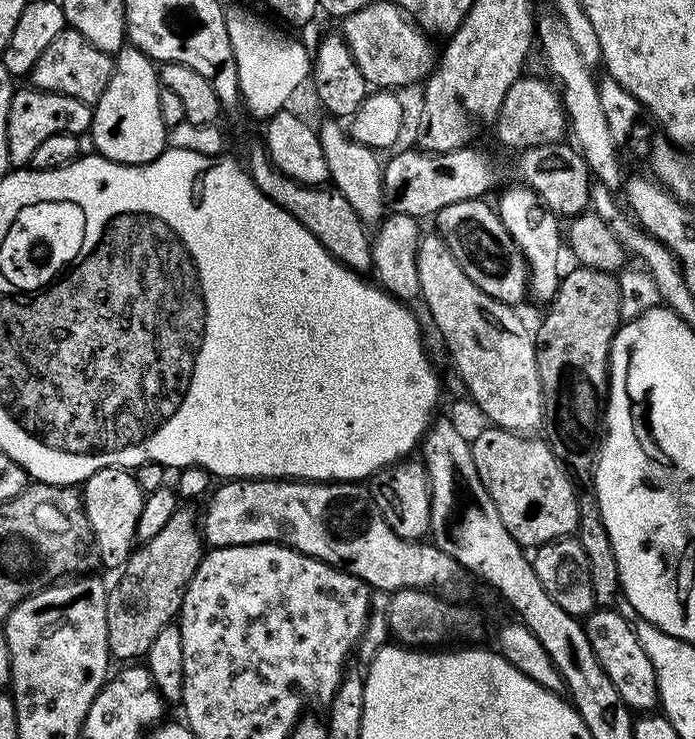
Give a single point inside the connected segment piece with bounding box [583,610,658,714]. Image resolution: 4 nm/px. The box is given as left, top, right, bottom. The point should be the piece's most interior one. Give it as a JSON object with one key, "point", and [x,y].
{"point":[613,638]}

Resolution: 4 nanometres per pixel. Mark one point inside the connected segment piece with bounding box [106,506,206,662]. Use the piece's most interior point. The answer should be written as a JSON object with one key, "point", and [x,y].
{"point":[151,591]}

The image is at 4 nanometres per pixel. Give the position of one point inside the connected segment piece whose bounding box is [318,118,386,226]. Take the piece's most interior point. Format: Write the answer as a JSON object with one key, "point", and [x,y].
{"point":[353,168]}

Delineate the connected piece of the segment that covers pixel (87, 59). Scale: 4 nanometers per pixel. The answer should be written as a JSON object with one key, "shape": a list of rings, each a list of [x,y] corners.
{"shape":[[[66,30],[46,46],[46,51],[34,62],[34,70],[30,77],[31,87],[43,92],[57,92],[78,98],[78,102],[86,102],[95,106],[112,77],[114,60],[109,53],[100,52],[82,34]]]}

